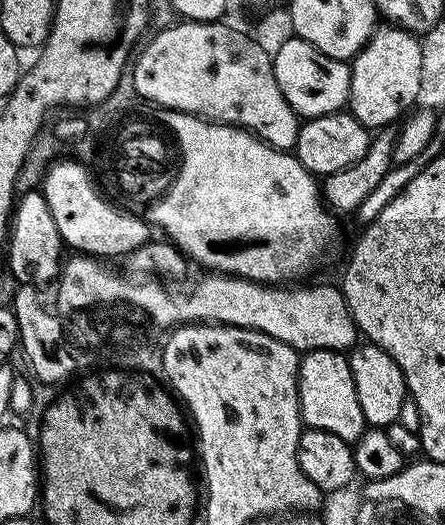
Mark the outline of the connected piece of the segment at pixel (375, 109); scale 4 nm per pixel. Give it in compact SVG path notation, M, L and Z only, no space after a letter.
M377 28L364 50L350 62L352 86L347 108L369 131L399 122L417 104L422 70L421 38L407 29L388 28L392 29Z

